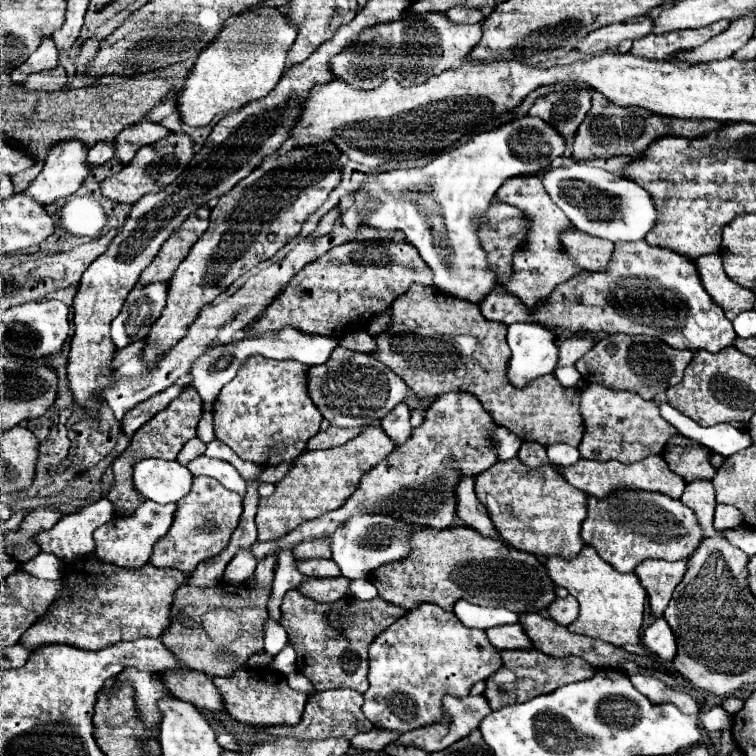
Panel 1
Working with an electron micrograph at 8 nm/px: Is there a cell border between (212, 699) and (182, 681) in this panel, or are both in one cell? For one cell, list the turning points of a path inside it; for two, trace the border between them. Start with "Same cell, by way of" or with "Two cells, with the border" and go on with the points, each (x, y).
Same cell, by way of (197, 688)

